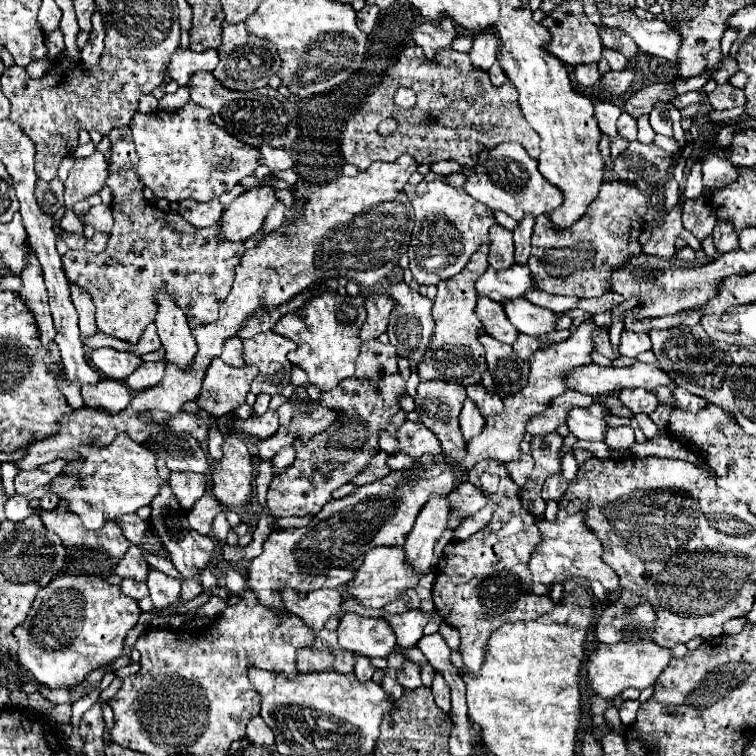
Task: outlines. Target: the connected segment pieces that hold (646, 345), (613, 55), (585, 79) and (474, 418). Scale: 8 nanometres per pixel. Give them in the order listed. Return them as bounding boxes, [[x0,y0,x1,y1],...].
[[619,330,651,358],[603,48,627,70],[573,64,599,86],[459,398,485,440]]

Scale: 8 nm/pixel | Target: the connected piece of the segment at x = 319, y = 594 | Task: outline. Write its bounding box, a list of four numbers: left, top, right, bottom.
[281,588,345,632]

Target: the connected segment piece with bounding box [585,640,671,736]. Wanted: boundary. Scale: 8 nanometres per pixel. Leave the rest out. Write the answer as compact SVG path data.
M617 642L617 644L597 644L597 648L587 656L585 662L585 670L587 670L587 688L603 698L609 708L605 712L605 720L612 732L625 735L626 726L620 720L619 712L613 704L613 699L617 694L621 694L623 690L631 688L639 688L645 690L647 686L653 686L655 680L659 678L659 674L663 672L663 668L669 664L671 660L671 650L661 648L653 642Z

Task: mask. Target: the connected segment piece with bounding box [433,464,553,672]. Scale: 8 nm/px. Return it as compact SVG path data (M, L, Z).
M477 464L477 468L469 472L469 482L475 484L489 502L497 502L499 508L483 530L467 540L453 540L445 546L433 584L433 602L437 614L461 636L459 652L463 664L477 672L485 656L489 632L505 622L539 618L553 608L553 602L547 596L533 594L531 590L531 572L527 562L533 554L533 544L539 540L539 532L535 518L529 516L525 504L521 506L519 502L519 486L505 476L503 464Z

